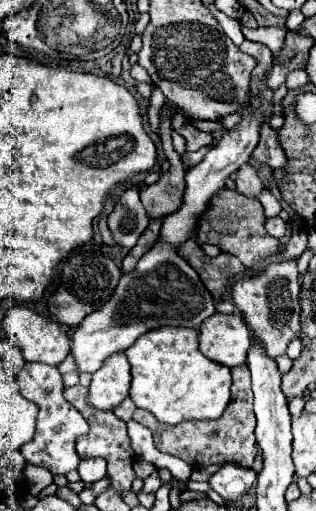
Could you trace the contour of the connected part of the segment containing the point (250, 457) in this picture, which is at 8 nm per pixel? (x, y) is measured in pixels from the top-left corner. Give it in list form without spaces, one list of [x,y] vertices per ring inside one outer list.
[[[235,366],[231,368],[233,386],[231,386],[231,402],[225,408],[223,416],[217,420],[195,420],[195,422],[183,422],[177,426],[169,426],[159,422],[151,412],[147,410],[135,410],[133,420],[147,426],[153,434],[155,446],[161,452],[173,454],[181,460],[185,460],[191,466],[209,466],[209,464],[221,464],[221,462],[239,462],[243,466],[253,466],[257,444],[255,444],[255,414],[253,414],[253,392],[251,392],[251,376],[247,372],[247,366]]]

